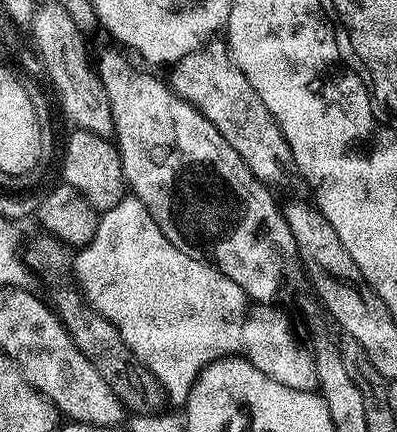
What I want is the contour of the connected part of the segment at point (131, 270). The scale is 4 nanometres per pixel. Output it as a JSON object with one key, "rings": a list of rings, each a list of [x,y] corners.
{"rings":[[[132,194],[125,195],[115,206],[100,213],[91,242],[71,260],[71,272],[81,283],[79,288],[84,302],[116,326],[134,361],[142,364],[160,381],[168,401],[177,406],[184,405],[188,400],[197,375],[212,360],[232,356],[240,349],[243,322],[249,306],[241,287],[214,268],[212,263],[205,261],[204,264],[203,261],[171,246],[163,230],[159,230],[151,218],[147,206],[143,206],[141,199]]]}

